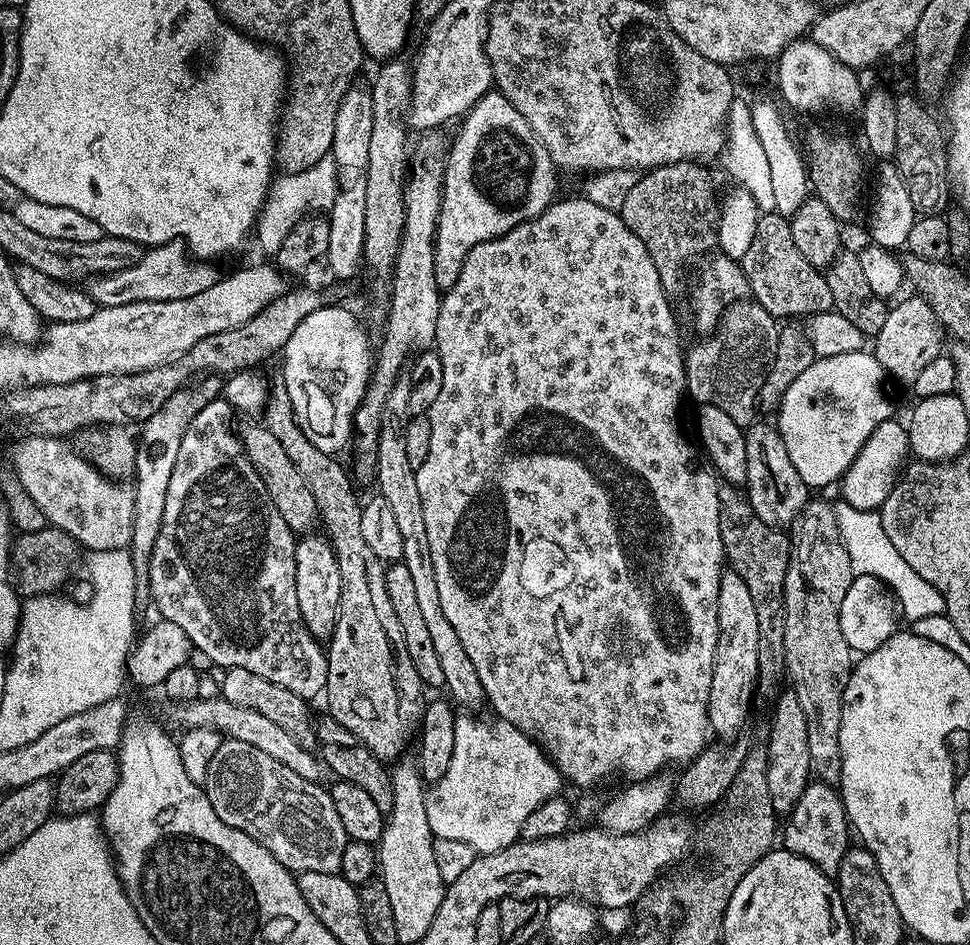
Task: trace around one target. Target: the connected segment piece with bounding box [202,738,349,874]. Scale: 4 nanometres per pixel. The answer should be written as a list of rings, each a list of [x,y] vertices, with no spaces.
[[[227,738],[221,739],[214,758],[210,758],[210,766],[202,785],[204,793],[210,798],[210,806],[214,806],[214,814],[218,814],[226,826],[234,826],[266,846],[266,850],[270,850],[270,854],[274,854],[274,858],[278,858],[278,862],[282,862],[282,866],[286,866],[289,872],[299,874],[318,870],[339,873],[342,850],[346,850],[349,838],[334,810],[329,789],[320,786],[315,780],[298,778],[290,766],[274,762],[270,754],[262,754],[262,750],[257,750],[255,746],[246,746],[246,742]]]

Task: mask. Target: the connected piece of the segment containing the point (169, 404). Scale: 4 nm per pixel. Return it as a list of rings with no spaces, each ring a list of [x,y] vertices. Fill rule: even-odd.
[[[216,374],[205,375],[195,386],[185,386],[170,394],[170,398],[166,398],[164,408],[158,410],[158,414],[150,417],[139,429],[136,451],[140,481],[134,484],[133,536],[130,551],[134,566],[143,573],[148,573],[150,570],[149,555],[154,554],[154,542],[158,542],[158,530],[162,530],[164,490],[170,486],[172,464],[178,462],[180,440],[190,426],[190,422],[198,414],[198,410],[202,410],[202,406],[217,399],[221,392],[221,377]],[[196,386],[197,388],[192,388]]]

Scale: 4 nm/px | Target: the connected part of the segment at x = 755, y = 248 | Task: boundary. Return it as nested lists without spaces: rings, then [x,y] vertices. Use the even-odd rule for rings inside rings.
[[[777,211],[763,213],[754,234],[754,242],[750,242],[750,248],[738,263],[748,279],[751,299],[761,304],[772,316],[807,318],[819,312],[833,311],[825,273],[810,266],[810,262],[802,258],[798,246],[794,246],[789,217],[780,216]]]

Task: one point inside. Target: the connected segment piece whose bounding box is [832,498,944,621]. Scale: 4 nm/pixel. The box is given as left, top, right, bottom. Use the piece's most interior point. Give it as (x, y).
(871, 553)

